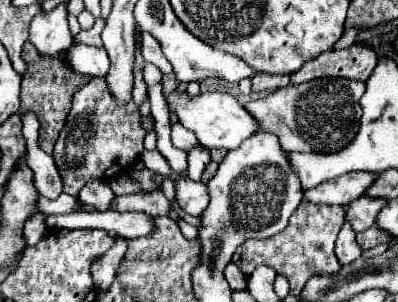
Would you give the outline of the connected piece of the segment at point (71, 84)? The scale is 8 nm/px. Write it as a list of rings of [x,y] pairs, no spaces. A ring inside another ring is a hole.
[[[26,43],[24,49],[22,49],[22,59],[26,63],[26,75],[22,77],[22,91],[20,91],[20,111],[18,115],[22,117],[26,111],[34,111],[34,115],[38,117],[40,121],[40,137],[38,137],[38,145],[48,153],[52,155],[52,149],[54,149],[54,143],[58,139],[58,133],[60,129],[64,127],[66,123],[66,115],[70,111],[70,105],[72,105],[72,95],[88,83],[88,75],[78,75],[74,71],[70,71],[70,67],[64,63],[62,59],[64,55],[54,55],[54,57],[42,57],[38,51],[34,51],[34,45],[32,43]]]

